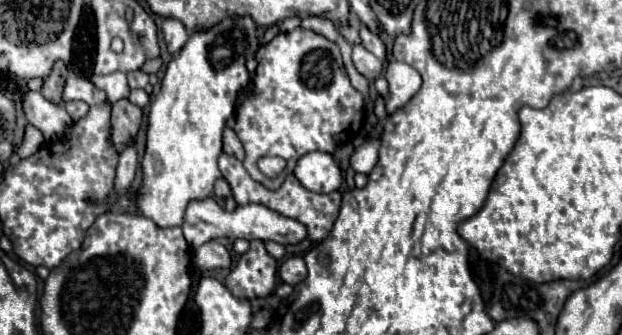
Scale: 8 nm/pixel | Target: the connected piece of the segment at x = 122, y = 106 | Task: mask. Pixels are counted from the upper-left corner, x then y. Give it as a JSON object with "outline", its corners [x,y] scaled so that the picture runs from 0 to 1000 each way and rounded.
{"outline":[[[195,296],[182,307],[175,421],[188,451],[201,445],[207,421],[217,421],[220,391],[227,379],[227,355],[230,355],[230,331],[220,313],[214,313],[207,296]]]}

